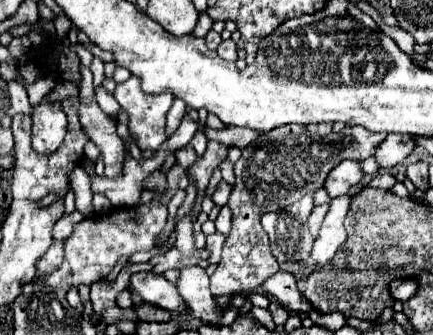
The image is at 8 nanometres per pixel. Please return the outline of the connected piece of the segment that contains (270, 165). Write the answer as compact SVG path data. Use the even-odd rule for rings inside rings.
M287 124L277 130L265 132L247 148L235 162L237 184L231 192L229 206L233 210L233 226L225 240L221 262L211 276L213 296L233 296L237 292L257 290L269 276L279 270L275 256L269 248L269 238L261 226L261 216L269 210L289 206L307 192L315 192L325 184L327 174L341 164L341 160L365 160L375 154L387 134L375 134L361 126L345 126L339 134L327 136L307 134L305 126Z

